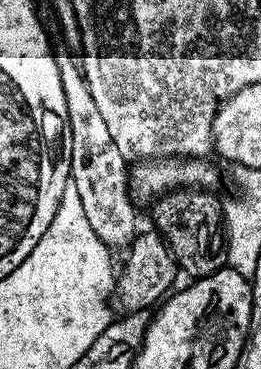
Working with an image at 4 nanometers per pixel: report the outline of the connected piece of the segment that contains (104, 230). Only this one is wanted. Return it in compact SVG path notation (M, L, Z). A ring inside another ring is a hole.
M63 54L57 55L58 70L62 78L62 90L66 94L66 110L68 111L68 131L70 137L70 182L78 186L78 194L82 197L82 207L86 209L86 218L90 218L90 230L98 234L98 238L109 249L123 249L132 243L138 235L136 228L136 208L129 191L129 165L124 155L114 146L114 138L110 138L110 129L94 103L94 94L90 94L81 67Z

